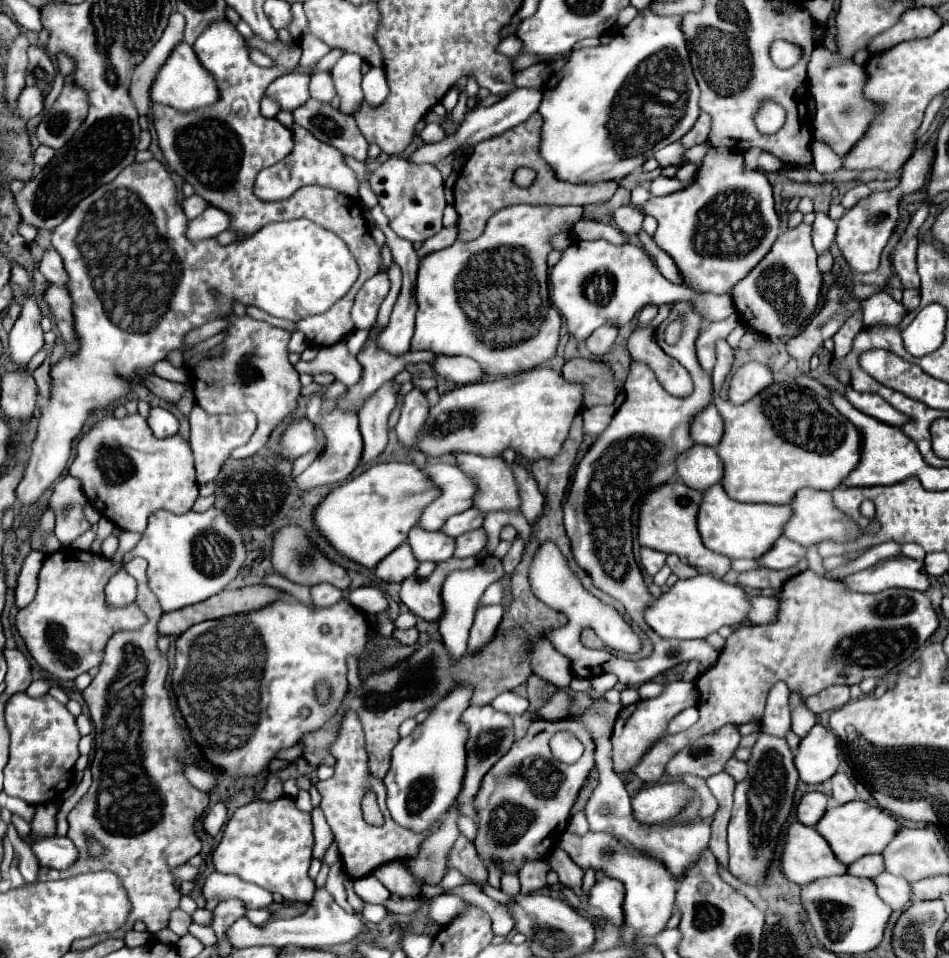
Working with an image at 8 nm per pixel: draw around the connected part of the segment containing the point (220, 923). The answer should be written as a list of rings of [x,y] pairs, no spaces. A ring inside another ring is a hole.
[[[228,898],[228,900],[220,902],[212,916],[212,928],[216,930],[216,936],[224,934],[224,926],[230,926],[230,922],[236,922],[244,914],[246,914],[246,906],[242,900]]]

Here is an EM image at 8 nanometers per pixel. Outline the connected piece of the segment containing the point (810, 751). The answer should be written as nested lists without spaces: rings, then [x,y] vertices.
[[[816,724],[794,752],[794,762],[802,782],[822,784],[840,768],[838,736],[828,728]]]

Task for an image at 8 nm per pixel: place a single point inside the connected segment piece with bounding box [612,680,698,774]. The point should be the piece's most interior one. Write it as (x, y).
(639, 726)

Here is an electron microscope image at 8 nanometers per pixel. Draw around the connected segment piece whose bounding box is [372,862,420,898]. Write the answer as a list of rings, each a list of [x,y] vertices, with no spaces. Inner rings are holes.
[[[388,862],[378,866],[372,872],[390,892],[396,892],[400,898],[414,898],[420,890],[416,890],[416,884],[412,882],[412,876],[404,866],[396,866],[396,862]]]

